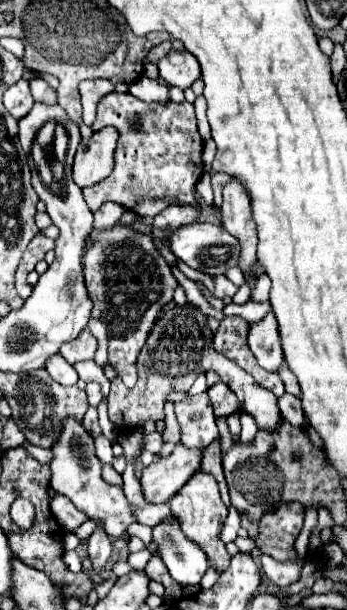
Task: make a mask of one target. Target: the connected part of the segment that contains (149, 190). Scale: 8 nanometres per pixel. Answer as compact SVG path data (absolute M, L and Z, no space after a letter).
M110 92L100 100L92 128L98 130L108 124L120 132L114 156L116 164L108 178L96 186L82 188L84 200L92 212L96 212L108 200L132 210L142 218L156 216L166 204L202 210L194 190L204 172L204 140L198 132L194 106L190 102L184 100L176 104L174 100L168 100L166 104L146 104L130 92Z

